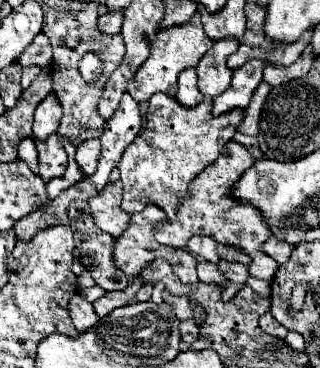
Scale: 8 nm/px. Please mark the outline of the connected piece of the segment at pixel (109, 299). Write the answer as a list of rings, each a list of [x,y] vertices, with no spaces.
[[[131,280],[131,284],[125,288],[125,290],[121,290],[121,292],[107,292],[105,296],[101,296],[99,300],[95,300],[93,302],[93,306],[95,306],[95,312],[97,312],[97,316],[99,318],[105,318],[109,312],[113,312],[115,308],[119,308],[119,306],[127,306],[127,304],[131,304],[131,302],[135,302],[135,292],[141,288],[141,280]]]

